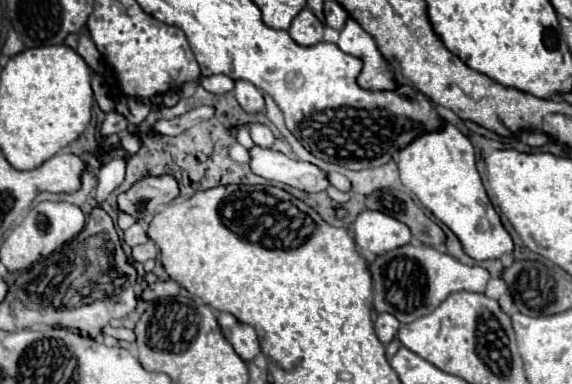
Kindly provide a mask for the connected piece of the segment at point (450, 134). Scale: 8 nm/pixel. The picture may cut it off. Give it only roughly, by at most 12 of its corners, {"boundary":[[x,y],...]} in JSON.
{"boundary":[[454,124],[398,152],[402,184],[482,262],[514,242]]}

